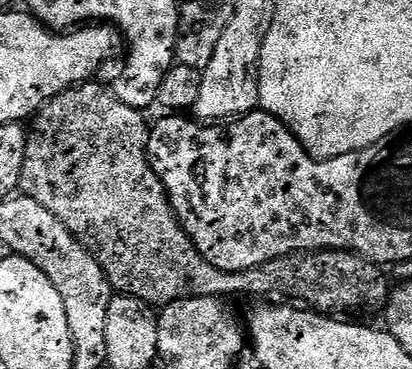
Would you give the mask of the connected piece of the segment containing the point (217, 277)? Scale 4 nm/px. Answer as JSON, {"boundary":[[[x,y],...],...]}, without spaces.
{"boundary":[[[81,84],[73,86],[71,90],[64,90],[58,96],[50,99],[45,106],[31,119],[28,130],[28,143],[26,144],[26,160],[22,164],[22,176],[20,177],[20,190],[23,197],[38,200],[42,208],[54,212],[58,220],[74,235],[79,242],[88,247],[88,251],[98,260],[98,264],[106,272],[110,280],[113,291],[116,294],[128,294],[131,298],[137,298],[147,302],[153,308],[163,308],[169,306],[171,302],[176,302],[180,298],[219,298],[223,299],[224,294],[280,294],[284,293],[288,300],[295,300],[305,307],[316,312],[323,312],[328,316],[356,316],[363,310],[383,311],[388,305],[390,297],[390,285],[388,278],[383,274],[381,267],[377,263],[371,262],[369,258],[362,254],[356,254],[352,250],[306,250],[294,254],[287,254],[281,258],[275,258],[269,262],[263,262],[261,266],[255,266],[249,270],[240,270],[236,274],[228,274],[224,270],[214,268],[214,264],[207,262],[194,248],[190,236],[182,228],[182,224],[177,220],[176,213],[172,210],[172,205],[168,202],[168,193],[162,184],[162,180],[154,172],[154,168],[148,159],[148,132],[149,123],[144,123],[145,115],[139,110],[130,108],[130,104],[124,104],[118,100],[118,96],[112,93],[107,85],[92,86],[96,84]]]}

